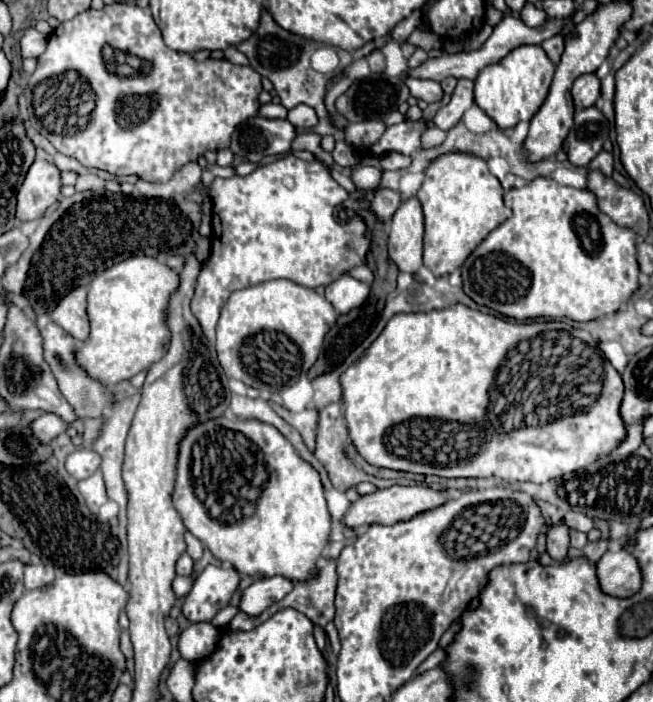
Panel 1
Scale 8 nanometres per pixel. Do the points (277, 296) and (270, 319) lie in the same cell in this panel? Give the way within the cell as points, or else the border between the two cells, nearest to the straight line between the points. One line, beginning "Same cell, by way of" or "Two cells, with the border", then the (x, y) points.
Same cell, by way of (277, 313)

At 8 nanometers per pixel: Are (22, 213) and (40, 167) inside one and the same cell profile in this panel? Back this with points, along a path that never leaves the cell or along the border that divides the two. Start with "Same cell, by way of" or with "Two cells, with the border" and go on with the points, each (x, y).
Same cell, by way of (25, 190)

